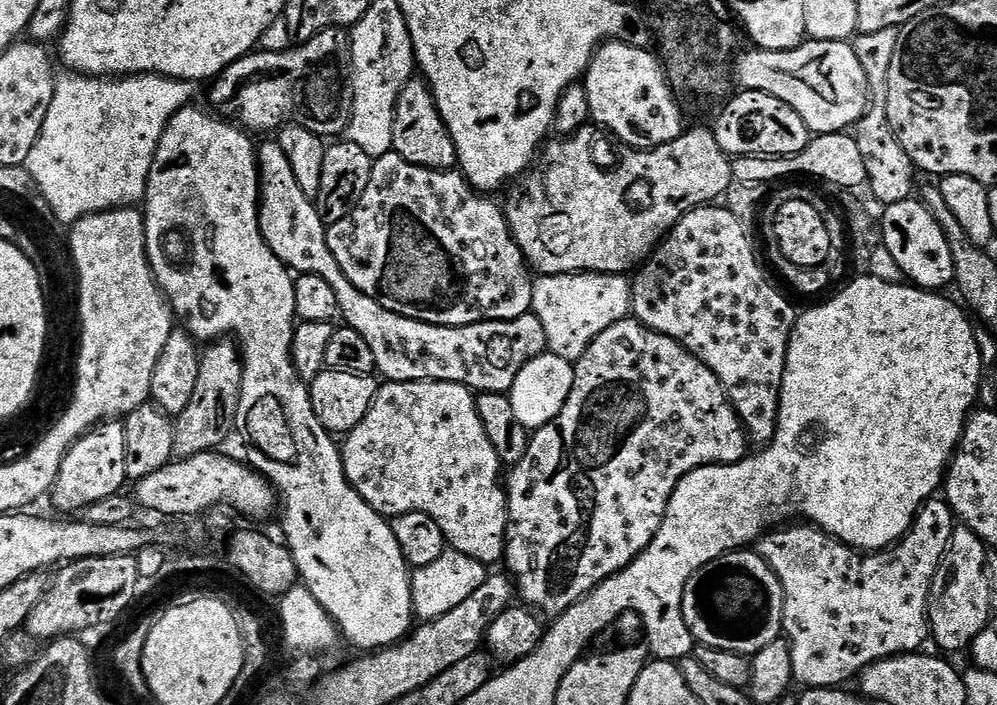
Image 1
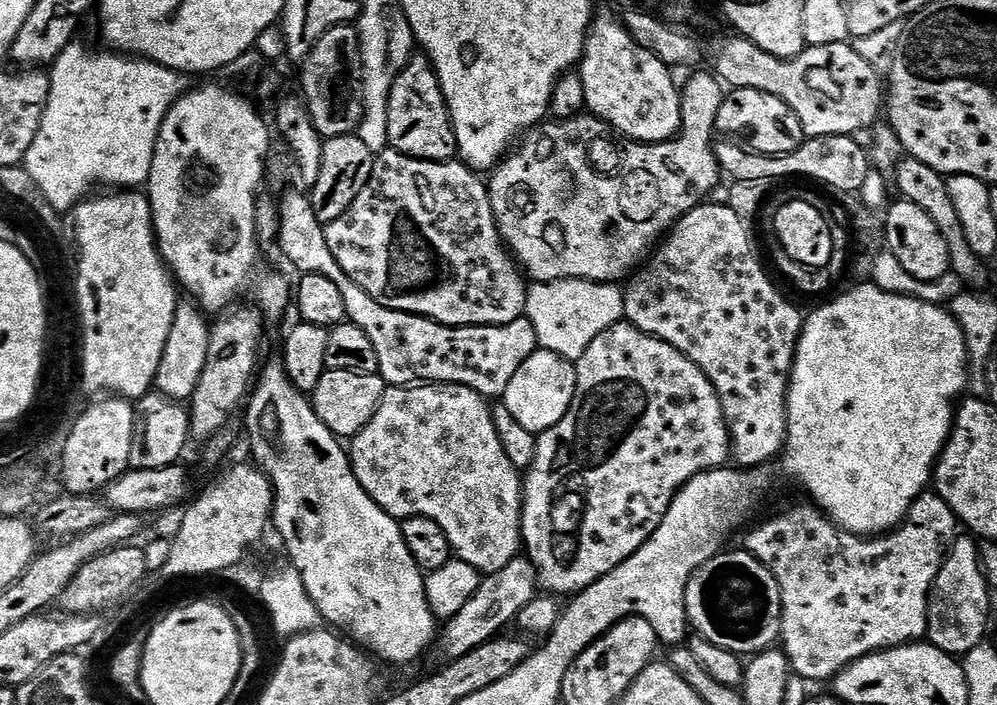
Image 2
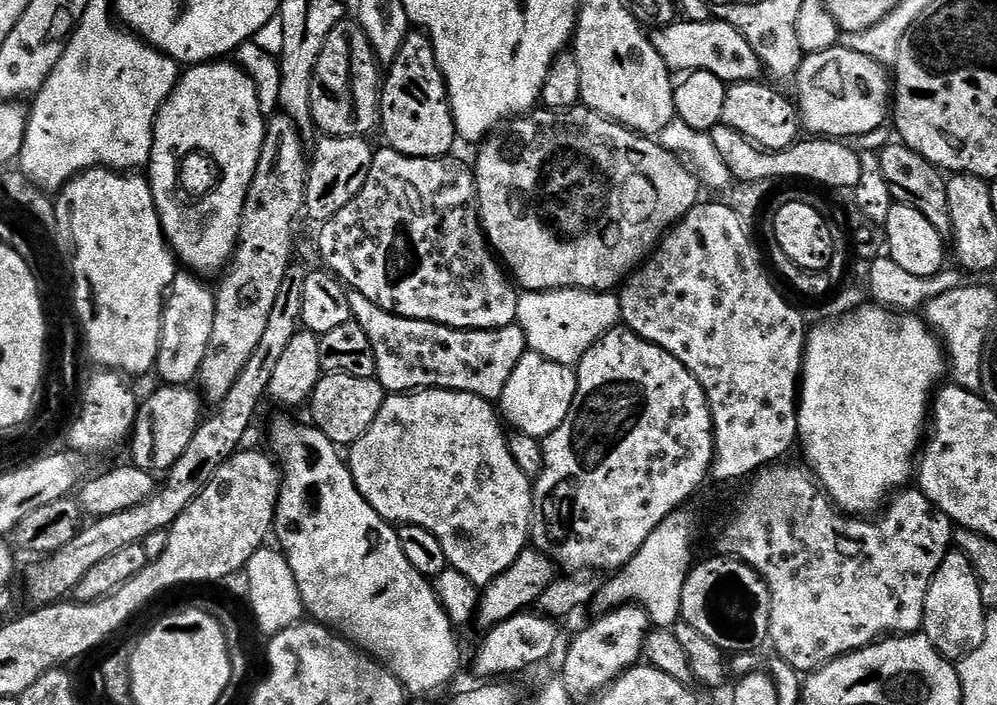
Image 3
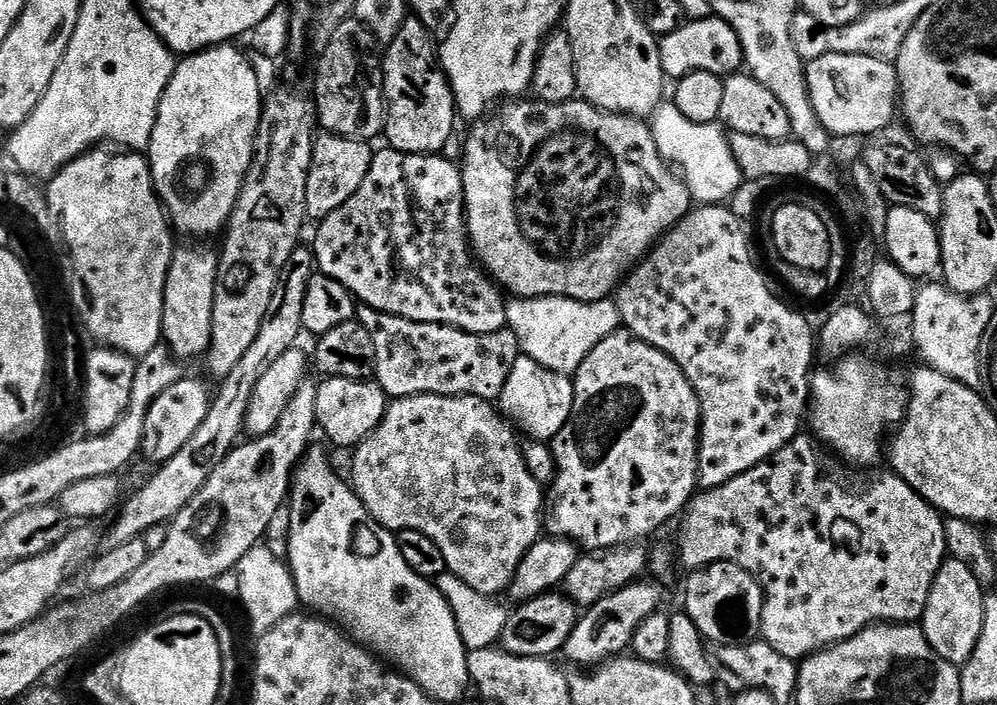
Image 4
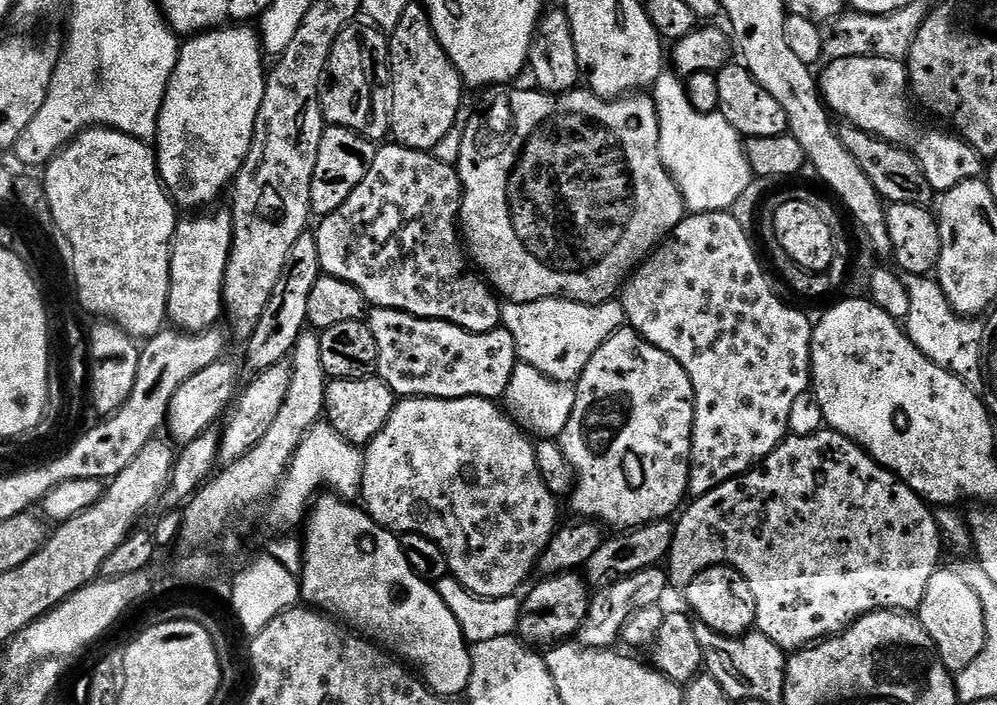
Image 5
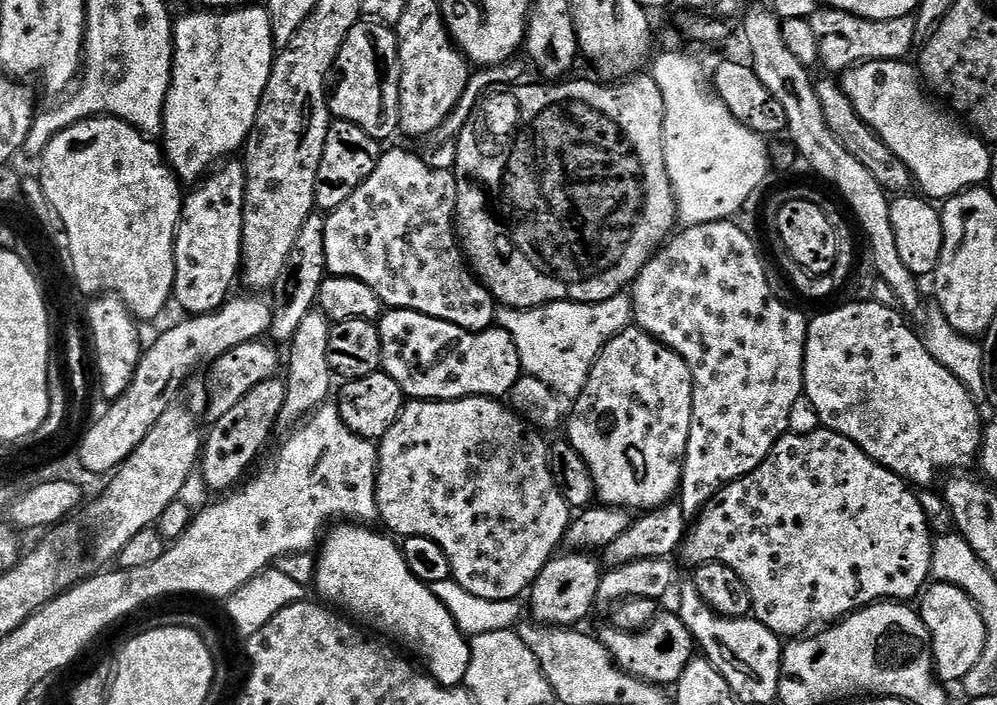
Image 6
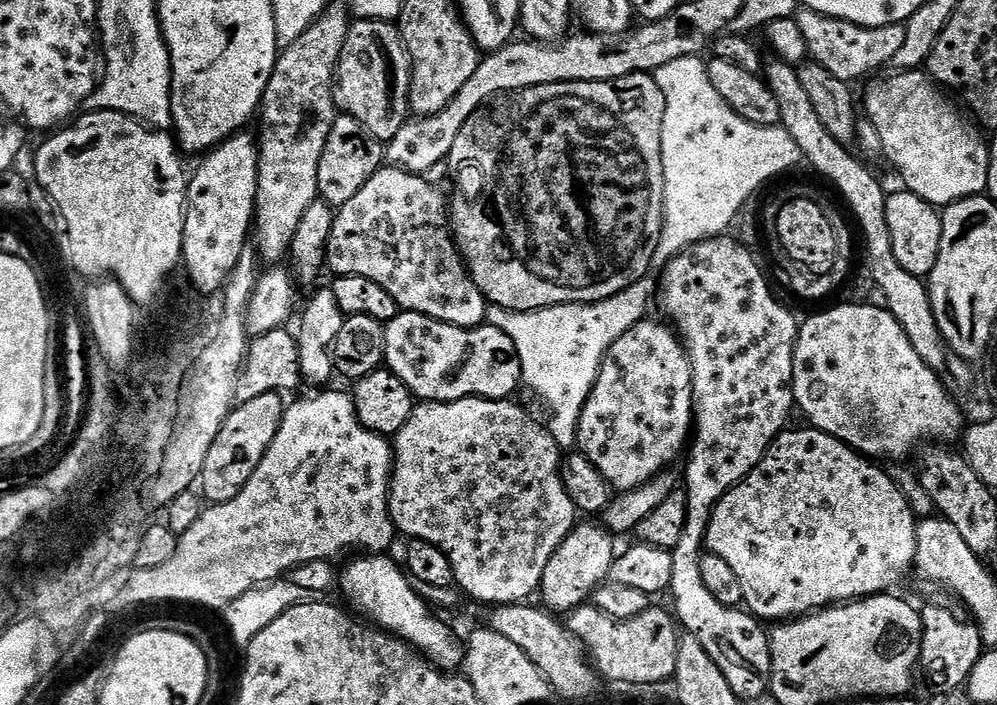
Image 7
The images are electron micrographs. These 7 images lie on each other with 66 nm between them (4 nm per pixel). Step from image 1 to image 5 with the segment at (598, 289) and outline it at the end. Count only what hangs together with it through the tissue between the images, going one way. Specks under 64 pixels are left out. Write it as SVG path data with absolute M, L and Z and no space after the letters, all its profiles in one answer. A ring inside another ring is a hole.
M619 299L605 304L579 304L573 300L539 300L529 304L505 303L500 323L514 338L517 357L552 380L571 385L580 379L594 350L620 328L625 327L624 305Z

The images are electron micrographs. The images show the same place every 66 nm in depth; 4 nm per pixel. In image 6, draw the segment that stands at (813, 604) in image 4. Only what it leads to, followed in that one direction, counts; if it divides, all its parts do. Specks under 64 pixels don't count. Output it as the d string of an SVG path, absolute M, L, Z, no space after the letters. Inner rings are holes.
M817 427L817 432L800 432L797 436L786 434L770 450L770 454L750 474L741 480L732 480L721 488L719 494L710 498L710 502L696 517L694 523L687 529L682 545L682 557L691 566L701 564L725 564L742 578L746 590L752 599L751 615L762 626L781 638L800 638L821 626L831 626L859 612L869 604L881 602L912 602L925 591L932 576L932 545L934 533L926 522L926 514L920 505L920 497L902 479L886 470L878 462L874 462L850 438L839 436L826 427Z

